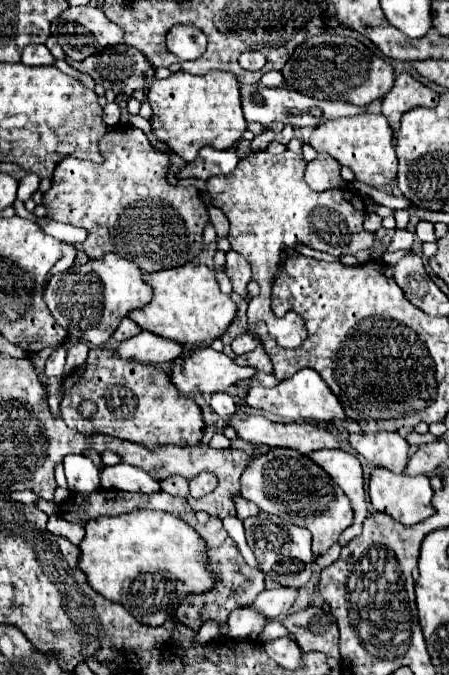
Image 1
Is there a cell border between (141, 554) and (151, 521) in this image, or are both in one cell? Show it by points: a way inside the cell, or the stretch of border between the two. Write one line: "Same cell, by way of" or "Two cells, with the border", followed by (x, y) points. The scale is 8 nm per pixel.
Same cell, by way of (145, 538)

